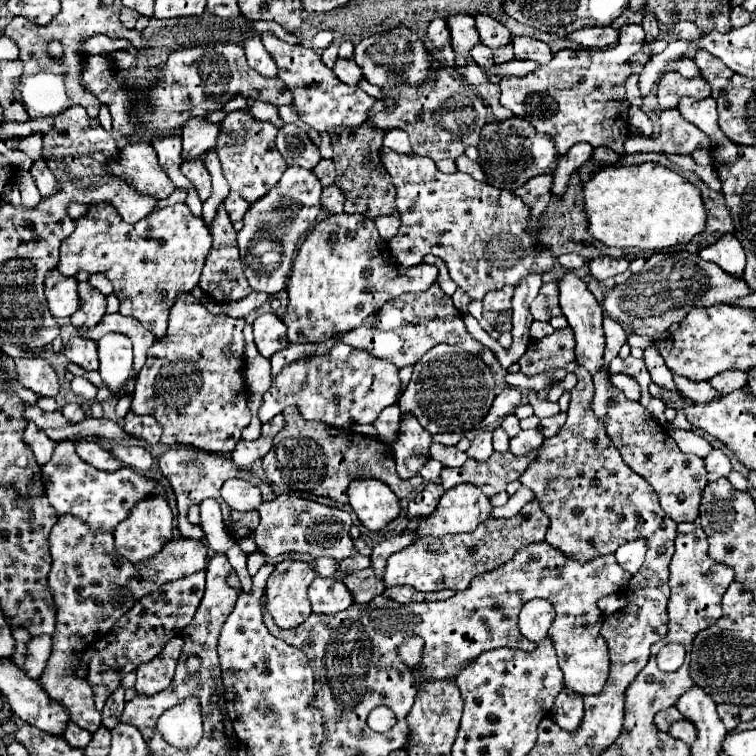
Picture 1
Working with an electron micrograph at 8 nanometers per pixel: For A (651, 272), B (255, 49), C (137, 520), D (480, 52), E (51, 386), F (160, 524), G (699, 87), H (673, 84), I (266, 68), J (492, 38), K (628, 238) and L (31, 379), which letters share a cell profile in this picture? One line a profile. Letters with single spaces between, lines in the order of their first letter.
A
B I
C F
D
E L
G H
J
K

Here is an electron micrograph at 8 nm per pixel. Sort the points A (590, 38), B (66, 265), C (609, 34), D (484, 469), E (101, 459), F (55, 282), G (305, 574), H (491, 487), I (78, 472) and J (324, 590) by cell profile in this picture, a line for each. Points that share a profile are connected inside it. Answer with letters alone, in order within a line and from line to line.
A C
B
D H
E
F
G
I
J

